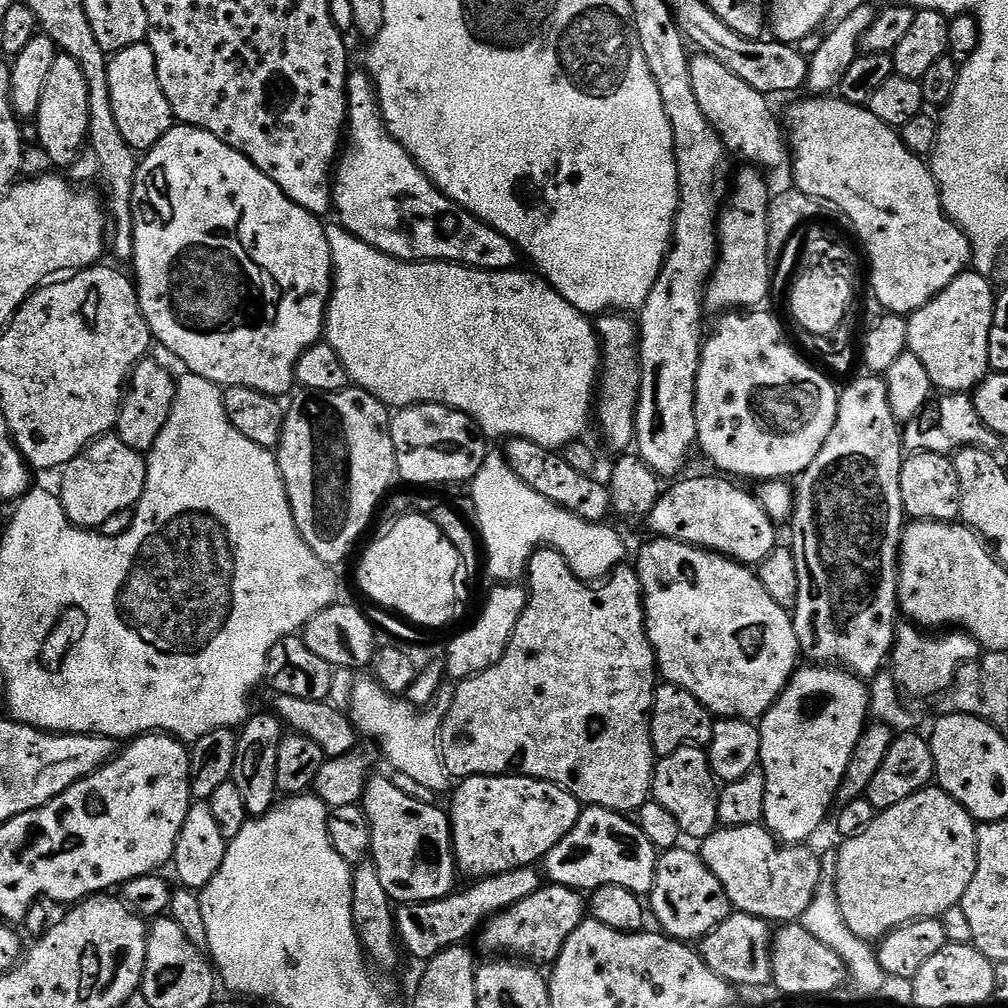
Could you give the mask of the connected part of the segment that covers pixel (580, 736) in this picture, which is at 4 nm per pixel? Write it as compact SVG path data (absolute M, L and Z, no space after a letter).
M537 548L535 554L528 559L528 567L526 569L526 591L528 593L528 601L526 602L526 610L522 614L522 618L518 618L518 626L514 630L514 634L510 638L508 648L502 654L502 658L497 664L491 664L484 672L479 672L476 676L471 676L468 680L461 680L455 685L456 693L452 696L452 705L448 708L448 713L443 713L442 723L440 726L440 754L444 757L444 768L448 771L449 777L463 778L465 776L502 776L508 773L516 773L521 776L532 776L535 780L545 780L551 784L557 784L559 788L565 788L570 795L575 796L581 805L591 806L594 808L608 808L611 812L619 812L621 814L635 813L645 802L652 796L652 774L654 771L654 753L652 751L652 697L656 694L658 687L658 669L656 667L656 652L652 648L652 643L648 637L648 629L644 626L644 598L640 594L640 579L636 573L635 567L621 566L607 577L603 582L593 586L591 583L579 580L572 573L568 561L562 558L560 552L555 552L552 548Z

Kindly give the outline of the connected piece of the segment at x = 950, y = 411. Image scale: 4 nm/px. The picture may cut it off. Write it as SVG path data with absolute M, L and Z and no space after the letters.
M963 392L940 394L929 400L928 405L914 419L903 425L902 435L905 449L909 453L937 452L948 456L959 452L961 448L996 450L1002 444L1001 437L996 436L994 430L982 422L982 418L978 418L978 410L974 410L971 395Z

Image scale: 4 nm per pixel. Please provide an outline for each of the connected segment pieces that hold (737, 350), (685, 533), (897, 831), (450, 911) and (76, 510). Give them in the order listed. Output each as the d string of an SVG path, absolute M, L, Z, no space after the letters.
M737 310L721 315L717 319L720 321L716 324L716 333L703 341L696 375L696 443L699 451L704 451L705 458L716 467L713 469L717 473L741 481L799 477L810 462L818 458L818 450L822 450L826 438L830 438L836 421L837 385L832 385L819 367L811 368L784 341L779 322L764 311Z
M711 475L677 479L673 483L677 484L661 494L654 510L650 510L646 518L649 530L665 540L677 540L728 556L739 564L758 566L778 547L777 525L753 493L751 496L746 489L739 488L744 486L723 475Z
M929 786L876 815L858 838L844 840L836 852L834 883L842 922L850 928L850 934L879 942L895 928L913 920L943 917L946 910L957 907L970 886L970 878L974 878L977 827L977 821L950 793L939 786Z
M532 866L516 868L512 872L477 879L469 883L472 885L465 892L456 890L440 900L399 905L394 915L396 934L403 951L405 948L414 959L427 962L447 948L463 945L467 936L475 937L485 922L541 889L541 873L536 870Z
M115 434L101 436L73 460L64 465L64 481L58 487L58 495L72 524L89 530L99 530L114 514L139 504L148 473L147 459L136 452Z

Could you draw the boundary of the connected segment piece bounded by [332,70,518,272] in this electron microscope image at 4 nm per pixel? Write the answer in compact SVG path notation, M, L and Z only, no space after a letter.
M359 71L348 74L346 143L334 168L332 186L334 212L340 215L342 227L396 260L447 262L487 272L513 271L517 267L516 245L437 190L411 154L388 135L372 77Z

